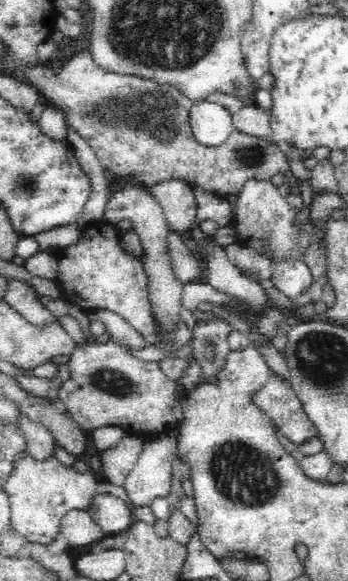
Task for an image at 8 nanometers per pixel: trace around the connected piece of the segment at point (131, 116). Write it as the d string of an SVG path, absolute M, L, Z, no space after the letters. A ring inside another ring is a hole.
M89 51L75 55L57 73L35 65L27 69L31 69L27 79L33 87L41 89L45 99L49 99L49 103L53 101L53 107L63 111L71 131L75 131L77 137L91 147L95 157L117 177L129 175L145 187L159 185L167 179L179 179L197 183L205 193L215 193L219 197L237 195L251 179L271 181L275 175L285 175L287 183L295 187L299 183L289 171L285 153L277 149L277 143L267 143L267 139L233 131L219 147L195 143L189 123L193 103L187 95L181 95L177 87L103 71Z

